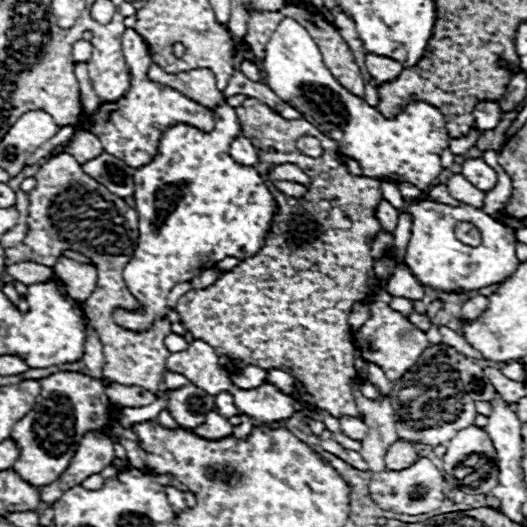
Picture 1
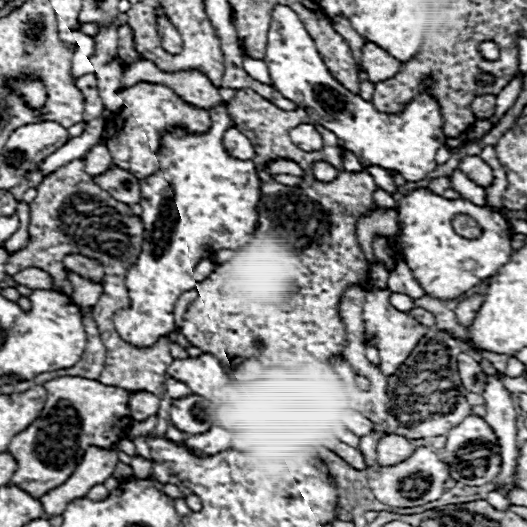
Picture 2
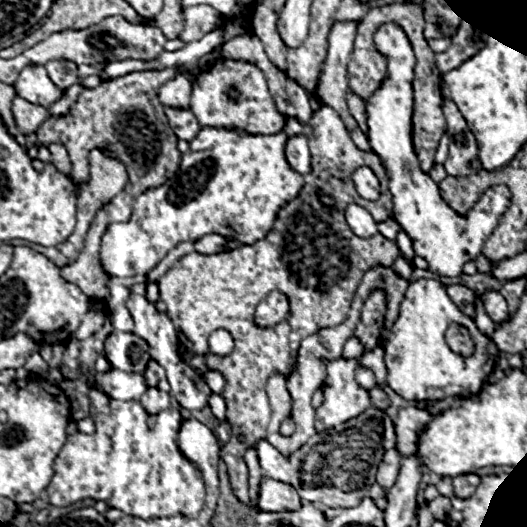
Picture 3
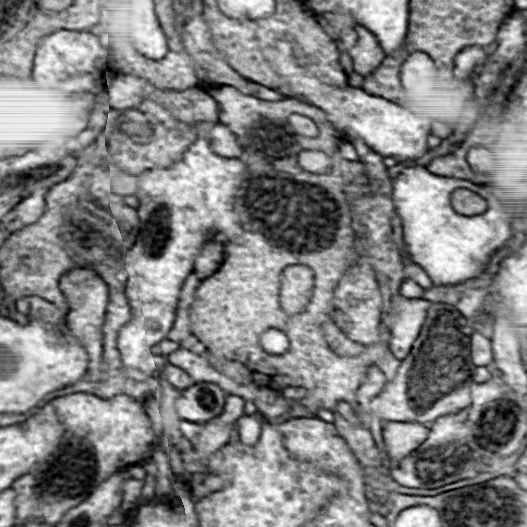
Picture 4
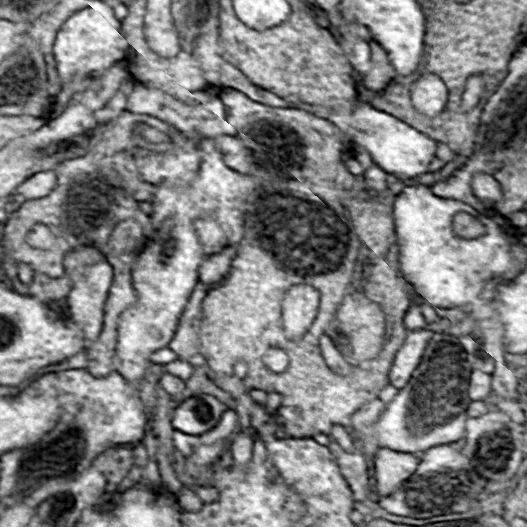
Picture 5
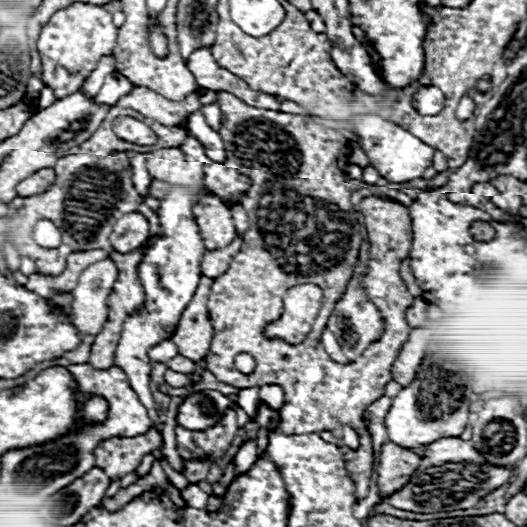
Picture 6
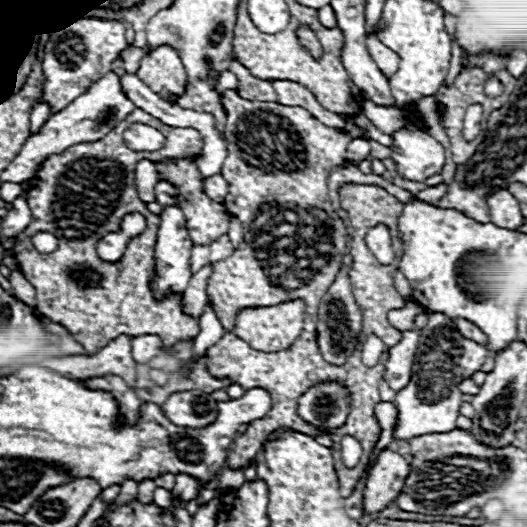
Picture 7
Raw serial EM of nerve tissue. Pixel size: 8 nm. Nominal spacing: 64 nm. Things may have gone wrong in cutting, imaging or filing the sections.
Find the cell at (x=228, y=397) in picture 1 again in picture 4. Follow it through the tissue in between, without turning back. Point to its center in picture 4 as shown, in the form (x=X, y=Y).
(x=234, y=410)

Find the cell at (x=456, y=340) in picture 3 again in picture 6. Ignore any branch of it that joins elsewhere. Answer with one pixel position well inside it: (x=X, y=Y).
(x=482, y=231)

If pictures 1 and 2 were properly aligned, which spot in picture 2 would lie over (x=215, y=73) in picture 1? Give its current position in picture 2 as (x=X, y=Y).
(x=211, y=66)

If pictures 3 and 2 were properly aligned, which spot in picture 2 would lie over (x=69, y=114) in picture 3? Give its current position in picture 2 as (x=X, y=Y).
(x=25, y=238)

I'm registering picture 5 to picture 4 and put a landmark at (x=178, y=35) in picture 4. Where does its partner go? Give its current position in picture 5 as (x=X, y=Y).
(x=192, y=36)

